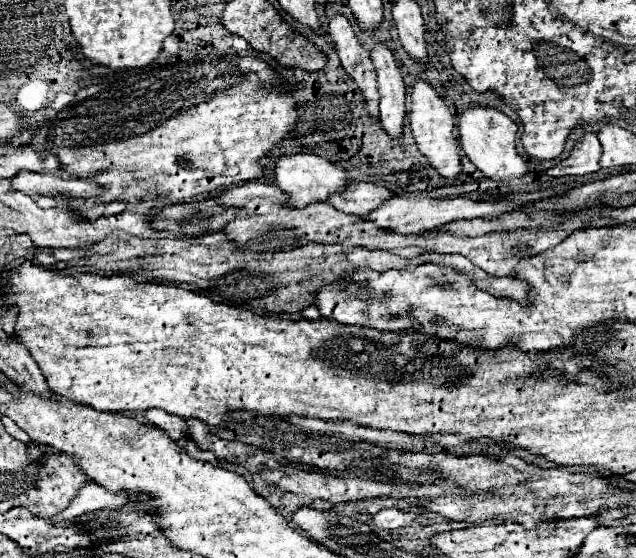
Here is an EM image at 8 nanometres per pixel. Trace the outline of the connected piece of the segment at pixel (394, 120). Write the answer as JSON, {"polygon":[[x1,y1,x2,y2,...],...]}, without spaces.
{"polygon":[[377,45,371,53,371,61,377,73,377,87,381,95,381,127,389,133,389,137,399,139,405,127,405,83,403,75,393,59,393,51,385,45]]}

